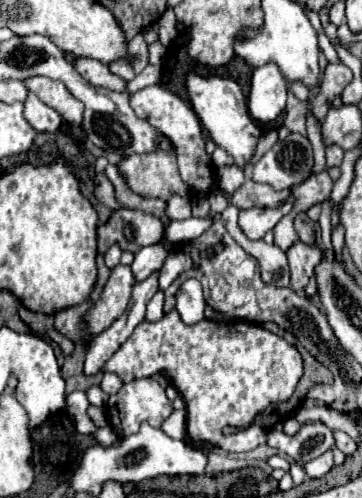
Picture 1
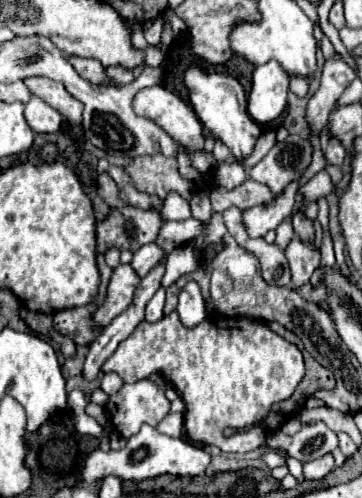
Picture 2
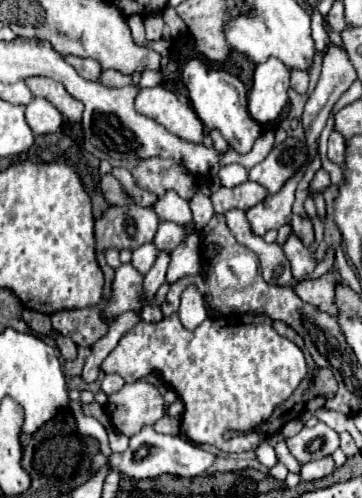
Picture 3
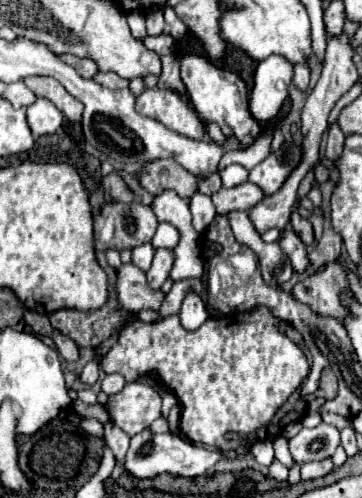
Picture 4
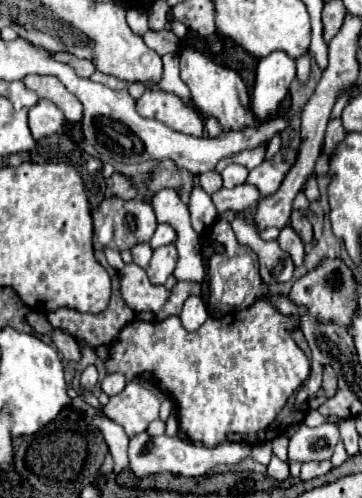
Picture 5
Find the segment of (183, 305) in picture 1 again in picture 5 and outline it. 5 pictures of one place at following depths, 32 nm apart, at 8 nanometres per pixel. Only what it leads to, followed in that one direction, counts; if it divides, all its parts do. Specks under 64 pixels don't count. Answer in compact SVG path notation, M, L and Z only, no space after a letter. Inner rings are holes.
M190 296L186 302L184 302L184 308L182 308L182 314L180 314L180 320L184 324L186 330L198 330L208 318L208 310L206 310L206 304L200 296Z

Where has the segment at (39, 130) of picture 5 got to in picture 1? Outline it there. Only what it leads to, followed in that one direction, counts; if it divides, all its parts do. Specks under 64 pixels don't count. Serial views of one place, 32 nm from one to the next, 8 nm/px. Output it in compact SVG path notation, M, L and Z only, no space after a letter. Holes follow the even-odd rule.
M32 92L28 94L28 100L24 102L24 118L36 132L56 132L62 122L62 116L54 108L46 106Z

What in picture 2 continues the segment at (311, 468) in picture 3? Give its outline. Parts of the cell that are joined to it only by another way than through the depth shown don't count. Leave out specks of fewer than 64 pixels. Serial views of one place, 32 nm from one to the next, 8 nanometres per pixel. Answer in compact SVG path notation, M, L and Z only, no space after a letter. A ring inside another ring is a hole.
M326 454L318 460L310 460L304 464L304 478L306 480L320 480L326 474L330 474L334 470L334 458L332 454Z

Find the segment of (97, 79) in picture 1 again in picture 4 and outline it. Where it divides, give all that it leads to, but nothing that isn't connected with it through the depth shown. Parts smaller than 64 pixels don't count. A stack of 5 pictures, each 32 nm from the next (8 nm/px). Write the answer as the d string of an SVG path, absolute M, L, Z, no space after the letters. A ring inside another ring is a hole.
M60 54L60 60L70 64L82 78L92 78L98 72L96 62L88 60L88 58L78 58L78 56L72 56L72 54Z

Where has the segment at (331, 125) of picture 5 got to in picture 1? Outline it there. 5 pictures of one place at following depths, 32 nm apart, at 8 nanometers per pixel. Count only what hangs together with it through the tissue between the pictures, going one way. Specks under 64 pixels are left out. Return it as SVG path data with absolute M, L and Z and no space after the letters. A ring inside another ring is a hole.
M330 144L326 148L326 162L328 162L326 166L340 166L342 158L344 158L344 150L338 144Z

